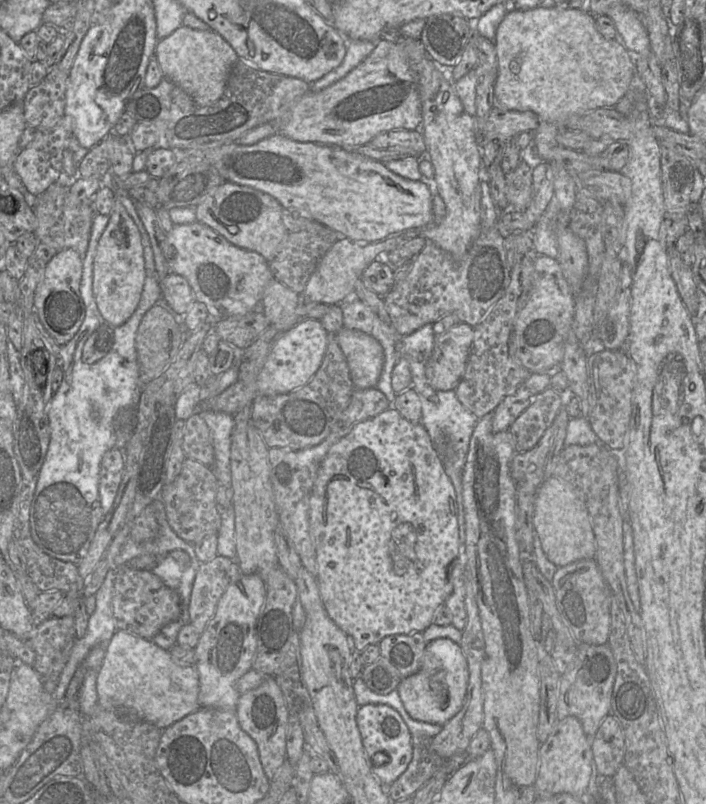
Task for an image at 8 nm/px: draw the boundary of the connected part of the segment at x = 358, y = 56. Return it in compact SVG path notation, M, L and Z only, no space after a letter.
M349 40L347 43L346 54L341 64L320 79L313 82L310 85L310 91L321 91L345 77L372 53L375 46L376 41Z

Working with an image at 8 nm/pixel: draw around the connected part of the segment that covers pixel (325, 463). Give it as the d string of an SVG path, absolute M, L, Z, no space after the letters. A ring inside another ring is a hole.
M390 407L379 415L356 424L349 434L330 447L319 467L311 492L309 527L316 549L316 579L324 608L329 617L348 635L354 650L362 652L371 644L379 644L387 636L423 632L432 624L435 610L444 605L453 591L452 564L460 554L458 514L453 485L427 430L421 423L411 423L403 418L395 408Z

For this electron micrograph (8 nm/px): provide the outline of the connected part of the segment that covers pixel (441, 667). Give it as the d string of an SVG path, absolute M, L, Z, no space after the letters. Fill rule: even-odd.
M438 638L427 643L420 669L403 678L397 686L397 691L413 719L444 725L461 709L468 679L467 660L460 645L448 638Z

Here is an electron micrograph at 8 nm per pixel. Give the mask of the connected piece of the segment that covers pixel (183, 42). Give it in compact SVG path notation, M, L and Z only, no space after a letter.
M185 26L159 40L154 56L164 78L178 85L201 107L209 106L220 98L231 69L239 59L232 47L216 32L195 30Z

